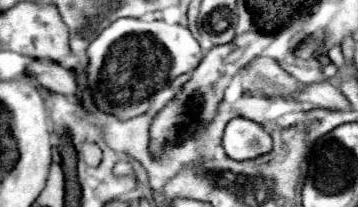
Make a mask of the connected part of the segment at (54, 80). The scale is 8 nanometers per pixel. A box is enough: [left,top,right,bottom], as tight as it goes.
[26,59,76,95]

